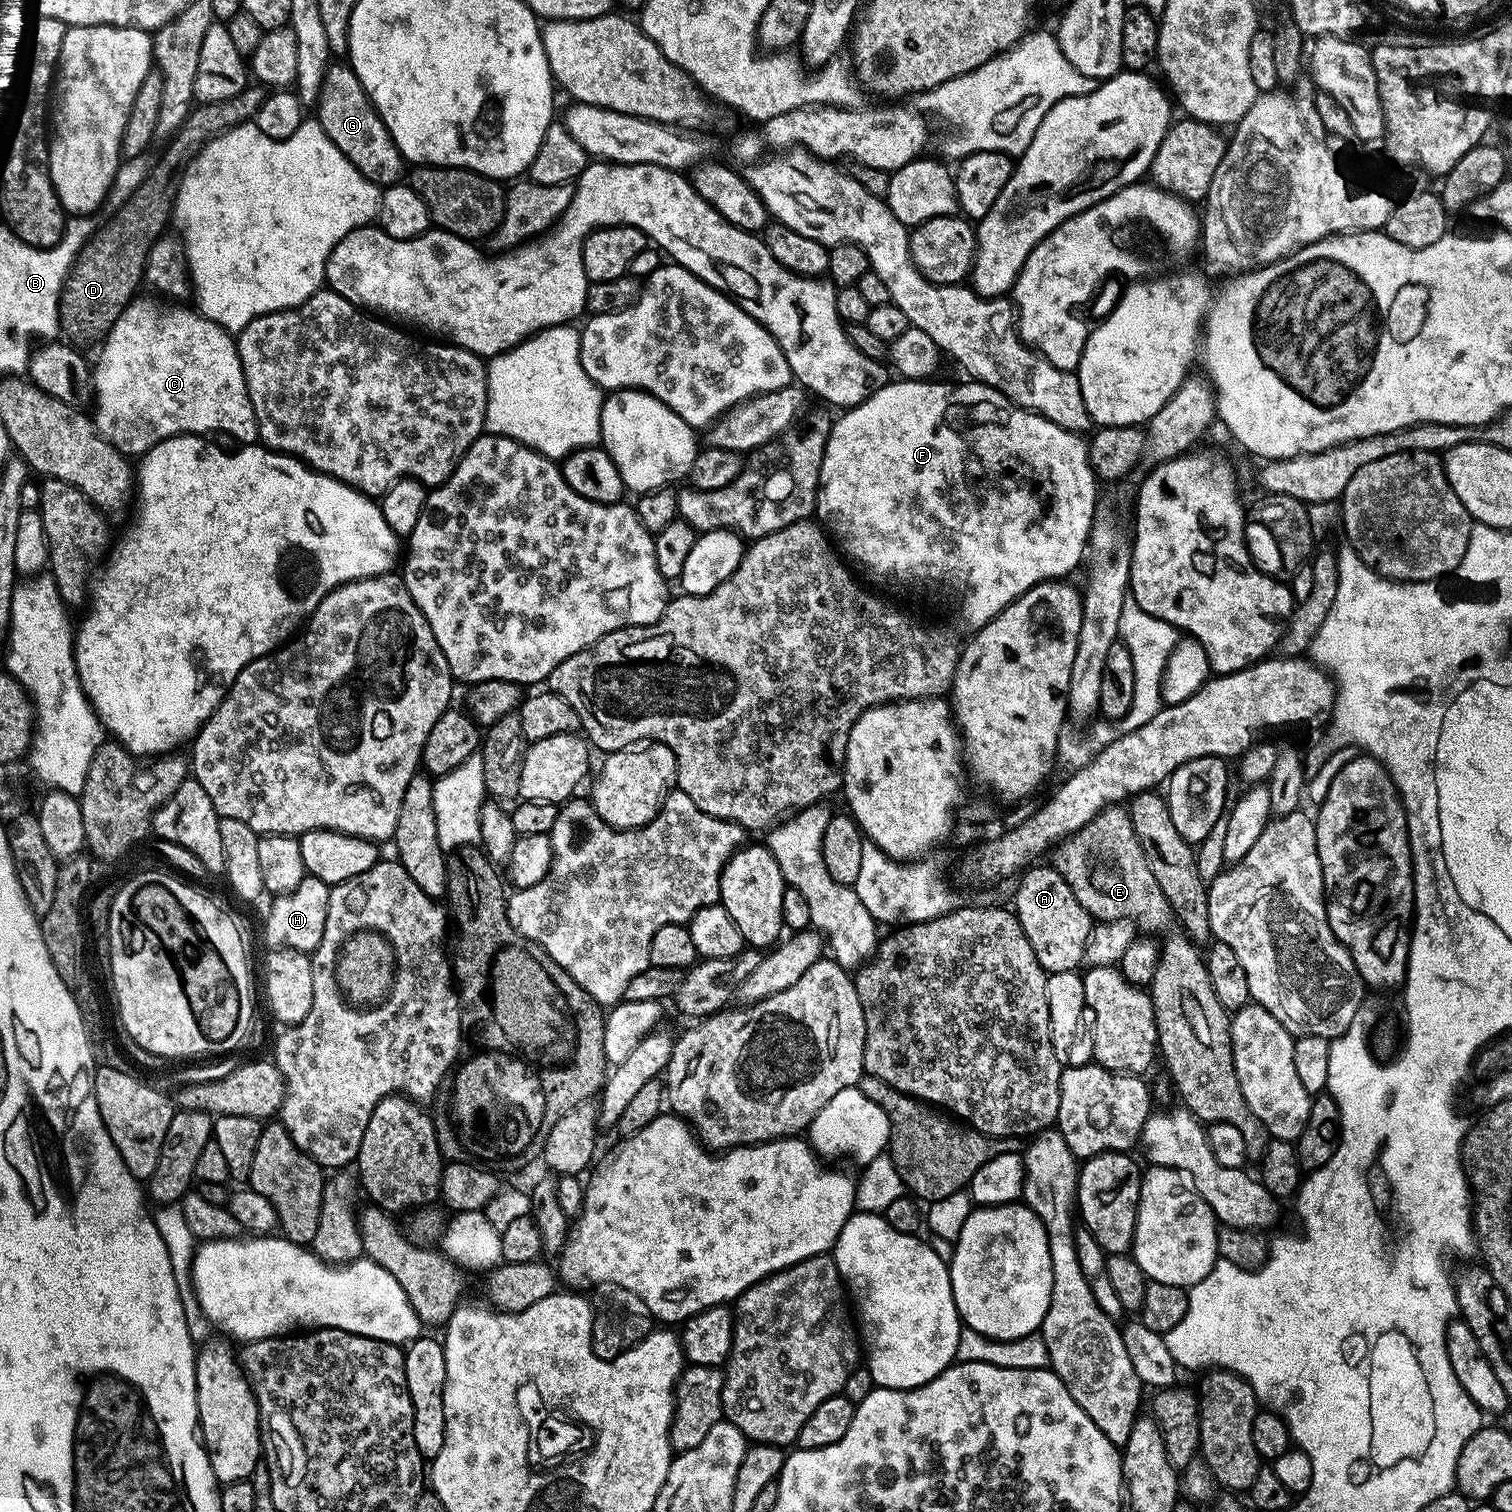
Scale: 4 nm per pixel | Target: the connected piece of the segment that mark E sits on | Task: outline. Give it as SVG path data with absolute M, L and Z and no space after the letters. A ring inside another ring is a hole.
M1113 806L1103 808L1101 812L1082 830L1078 830L1072 836L1060 841L1051 849L1051 867L1066 878L1070 890L1074 890L1074 898L1082 902L1093 921L1111 922L1114 920L1130 920L1141 933L1156 934L1154 932L1168 932L1177 923L1176 913L1173 912L1166 894L1162 894L1162 886L1154 878L1150 870L1150 862L1146 862L1146 854L1142 854L1142 846L1138 842L1138 834L1134 834L1132 819L1128 808L1124 806Z

